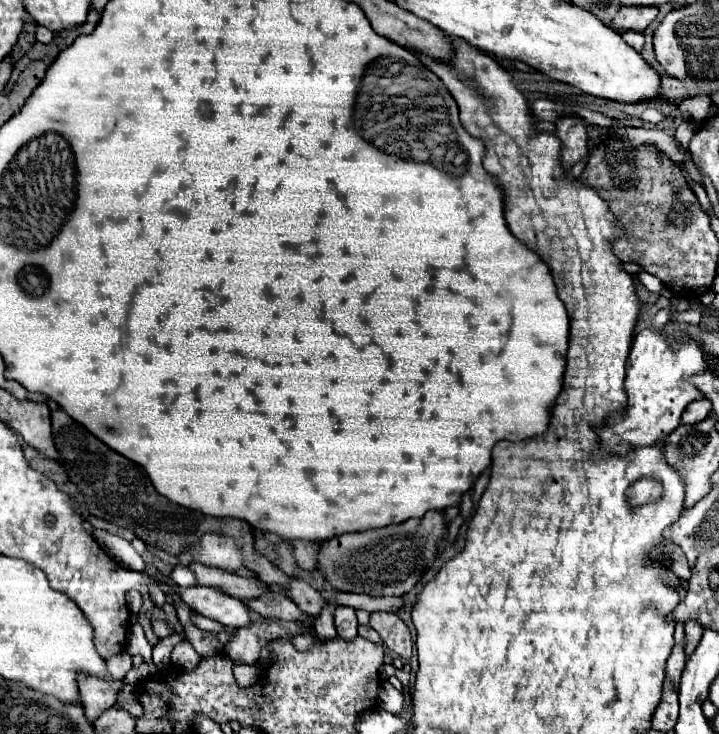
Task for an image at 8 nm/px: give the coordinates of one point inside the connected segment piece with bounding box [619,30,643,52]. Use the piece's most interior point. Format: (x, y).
(634, 38)

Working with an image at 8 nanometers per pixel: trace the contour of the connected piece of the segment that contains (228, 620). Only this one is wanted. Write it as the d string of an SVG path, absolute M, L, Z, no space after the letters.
M169 580L169 586L179 590L181 598L191 606L193 612L207 616L211 620L217 620L223 626L237 629L249 626L249 622L251 622L247 606L241 600L221 594L215 588L205 588L205 586L179 588L173 584L173 580Z

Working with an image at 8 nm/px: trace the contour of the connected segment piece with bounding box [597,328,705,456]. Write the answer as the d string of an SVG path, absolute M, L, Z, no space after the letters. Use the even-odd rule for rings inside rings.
M647 328L639 332L627 358L627 406L619 412L613 412L601 426L597 426L597 436L603 454L627 456L631 448L655 446L665 440L681 424L683 410L693 400L703 398L703 392L699 392L693 384L687 382L689 376L703 372L703 368L703 354L693 342L683 344L679 350L671 350L663 330L653 332Z

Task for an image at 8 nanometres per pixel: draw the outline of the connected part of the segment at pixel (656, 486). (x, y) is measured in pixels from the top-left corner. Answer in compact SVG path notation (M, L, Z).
M643 478L637 484L631 484L627 490L627 496L631 496L631 504L649 504L651 500L657 500L663 494L663 488L659 480Z

